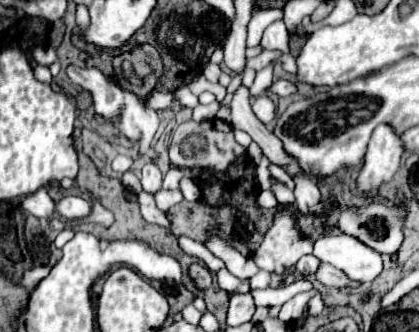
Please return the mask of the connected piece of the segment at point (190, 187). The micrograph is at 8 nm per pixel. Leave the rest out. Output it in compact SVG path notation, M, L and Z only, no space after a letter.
M182 179L180 189L182 189L182 193L184 193L184 199L186 199L186 201L194 201L194 199L200 195L198 185L196 185L194 181L190 181L190 179Z

